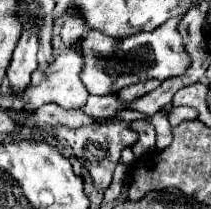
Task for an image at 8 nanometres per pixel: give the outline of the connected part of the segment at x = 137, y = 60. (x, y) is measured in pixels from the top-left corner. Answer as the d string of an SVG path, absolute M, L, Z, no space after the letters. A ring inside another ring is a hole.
M181 17L169 19L163 23L163 27L157 27L151 33L143 35L133 35L131 39L107 39L107 35L97 35L97 31L89 31L89 35L79 41L79 47L83 51L83 85L91 95L115 95L123 87L139 83L139 81L149 81L149 79L159 79L165 81L169 77L179 77L185 75L185 71L191 65L191 57L187 55L183 47L183 39L177 31L177 25Z

